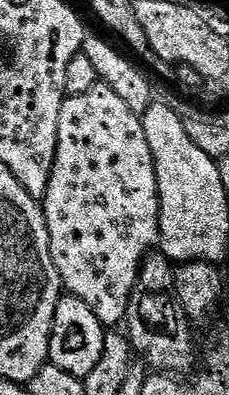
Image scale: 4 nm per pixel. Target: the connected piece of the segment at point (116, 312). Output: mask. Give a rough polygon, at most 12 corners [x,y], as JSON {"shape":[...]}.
{"shape":[[111,86],[66,95],[43,201],[62,289],[120,325],[161,239]]}

